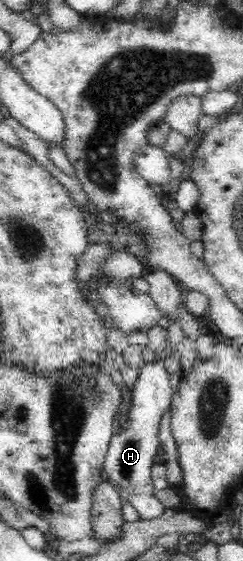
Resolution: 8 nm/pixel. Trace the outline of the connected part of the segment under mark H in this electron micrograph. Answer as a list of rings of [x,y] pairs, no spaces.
[[[156,355],[156,359],[139,369],[139,376],[134,389],[131,391],[130,410],[126,414],[126,420],[117,435],[111,437],[109,448],[103,460],[103,475],[107,475],[118,487],[124,487],[128,491],[130,504],[138,512],[138,520],[153,520],[159,518],[166,507],[156,499],[153,494],[150,471],[154,465],[154,457],[160,447],[158,438],[158,425],[160,417],[170,406],[170,381],[165,370],[162,355]]]

